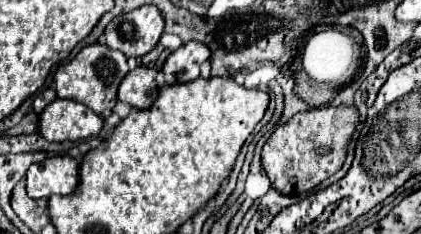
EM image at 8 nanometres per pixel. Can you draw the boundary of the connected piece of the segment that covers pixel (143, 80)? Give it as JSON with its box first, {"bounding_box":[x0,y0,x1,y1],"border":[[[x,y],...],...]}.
{"bounding_box":[118,67,158,109],"border":[[[138,67],[130,71],[118,89],[118,99],[136,109],[148,109],[158,97],[158,71],[154,67]]]}

